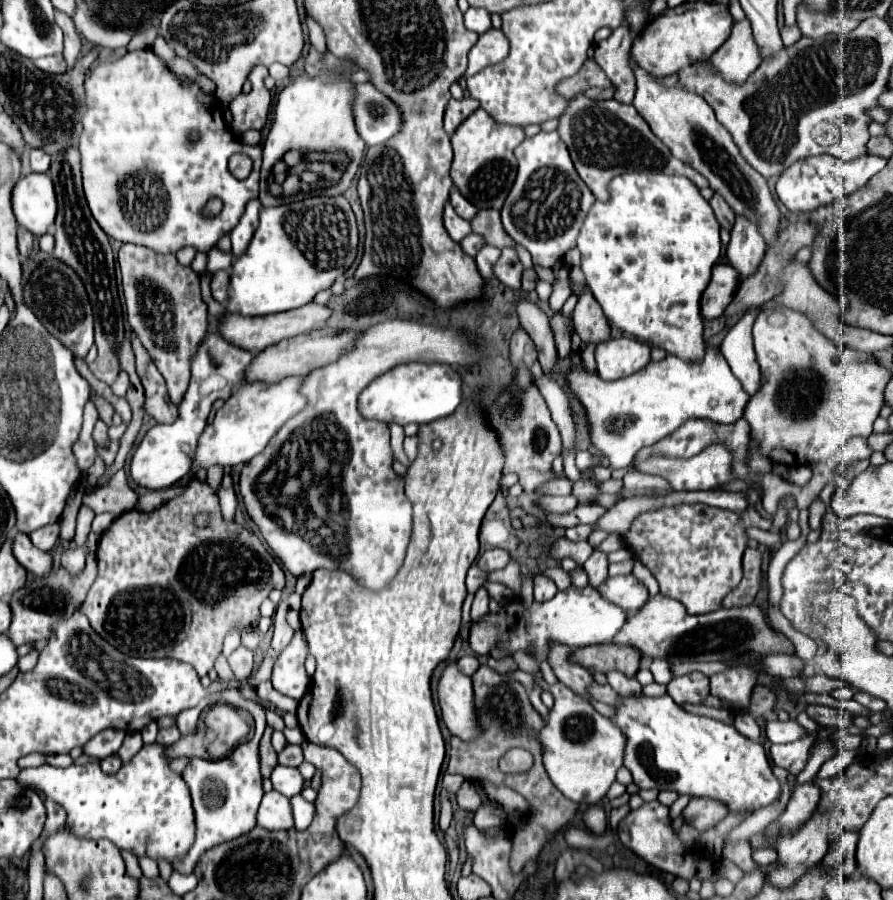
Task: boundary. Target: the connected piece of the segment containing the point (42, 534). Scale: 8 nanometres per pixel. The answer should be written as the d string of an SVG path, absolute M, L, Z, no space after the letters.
M50 524L50 526L46 526L46 528L38 528L38 530L34 530L34 532L30 534L30 540L32 540L32 544L34 544L36 548L50 552L50 550L54 548L56 540L58 540L58 530L60 530L58 524Z

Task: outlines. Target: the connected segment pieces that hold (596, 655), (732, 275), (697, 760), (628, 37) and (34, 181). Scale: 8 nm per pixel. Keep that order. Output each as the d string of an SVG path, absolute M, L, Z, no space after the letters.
M598 644L598 646L584 646L574 650L574 662L584 666L590 672L610 672L620 670L628 678L634 678L640 668L640 652L632 646L620 644Z
M716 264L712 268L712 280L700 300L702 316L706 320L720 318L728 308L728 304L732 302L738 284L740 284L740 274L730 264Z
M644 694L620 696L614 706L614 714L610 720L628 734L626 750L624 750L624 766L632 772L634 784L638 788L658 788L658 790L674 790L678 794L688 794L692 798L716 798L728 806L730 812L752 808L758 810L770 802L774 802L780 794L780 782L772 776L766 752L760 742L752 742L742 736L734 726L718 722L714 718L698 716L680 708L668 694L652 698Z
M620 26L612 32L608 40L596 44L596 54L594 54L598 66L616 86L614 98L624 104L630 104L634 98L634 74L630 66L630 48L632 48L632 34L626 26Z
M26 174L12 190L16 222L34 236L42 236L56 218L56 194L46 174Z

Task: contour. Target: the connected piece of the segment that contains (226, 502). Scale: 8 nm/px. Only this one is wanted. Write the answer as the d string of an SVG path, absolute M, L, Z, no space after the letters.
M218 488L218 492L222 494L222 514L226 520L232 520L234 518L234 512L236 512L236 494L234 494L234 488Z

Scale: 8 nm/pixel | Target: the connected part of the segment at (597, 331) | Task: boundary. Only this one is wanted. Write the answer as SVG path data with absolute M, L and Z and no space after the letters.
M584 292L578 298L572 320L574 320L576 334L586 344L588 342L600 344L600 342L606 342L610 338L610 324L608 324L606 316L602 314L602 308L598 306L598 302L594 300L594 296L590 292Z

